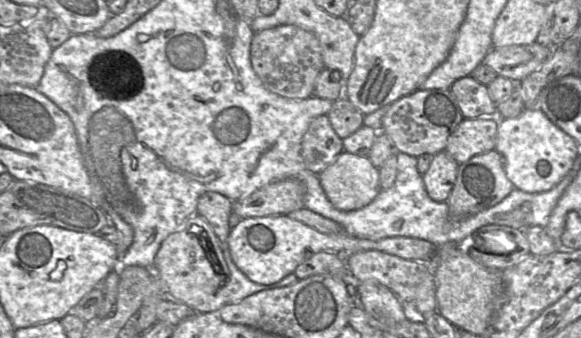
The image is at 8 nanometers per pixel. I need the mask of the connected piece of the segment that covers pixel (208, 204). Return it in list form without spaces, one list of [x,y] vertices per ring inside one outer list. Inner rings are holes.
[[[207,191],[199,197],[196,210],[196,214],[205,219],[211,226],[212,230],[220,241],[222,250],[227,250],[229,255],[231,255],[228,246],[228,237],[231,230],[229,226],[229,217],[232,213],[232,204],[233,202],[226,196],[218,192]]]

